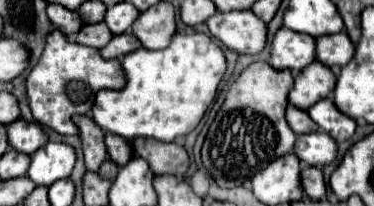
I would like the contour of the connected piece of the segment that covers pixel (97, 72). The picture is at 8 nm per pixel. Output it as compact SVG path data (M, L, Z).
M54 29L48 39L40 61L32 67L26 77L26 95L32 117L60 135L76 135L78 127L72 123L72 115L86 115L92 109L94 95L100 89L122 89L126 77L118 59L102 59L98 49L84 47L78 43L68 43L64 35Z

